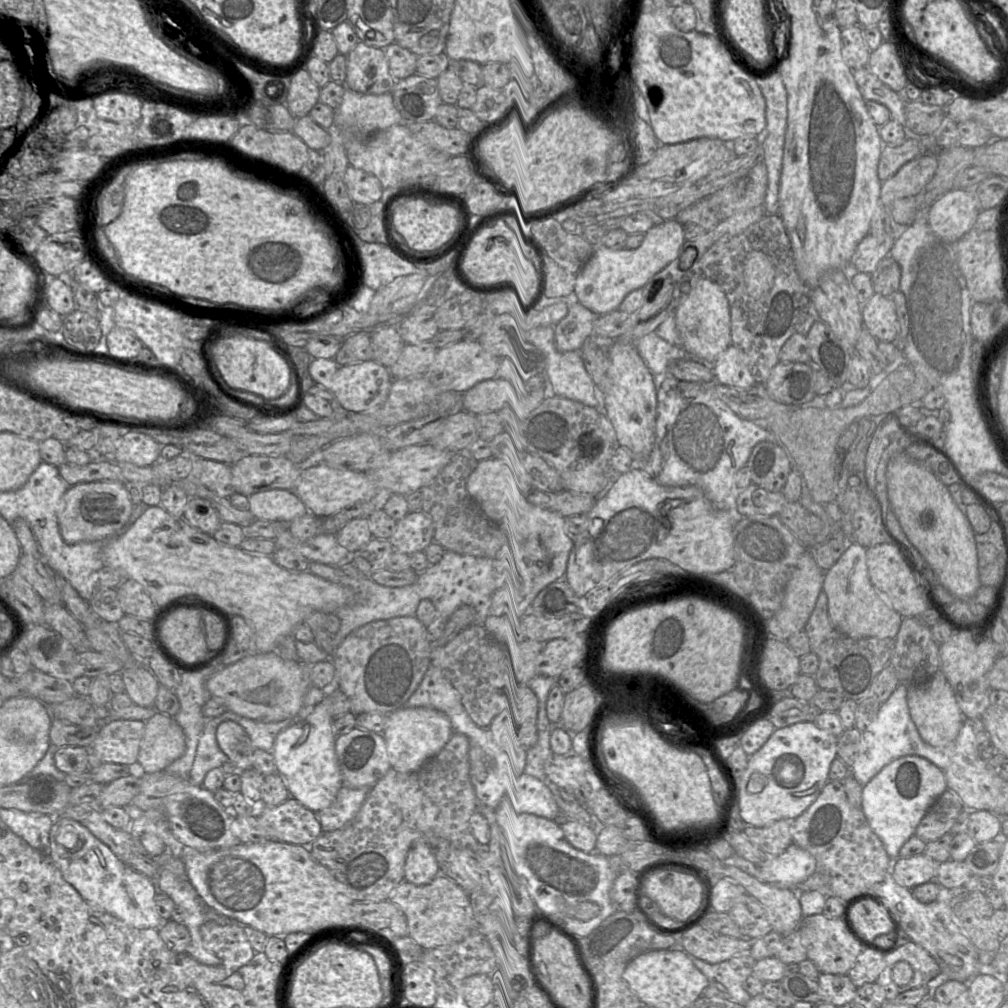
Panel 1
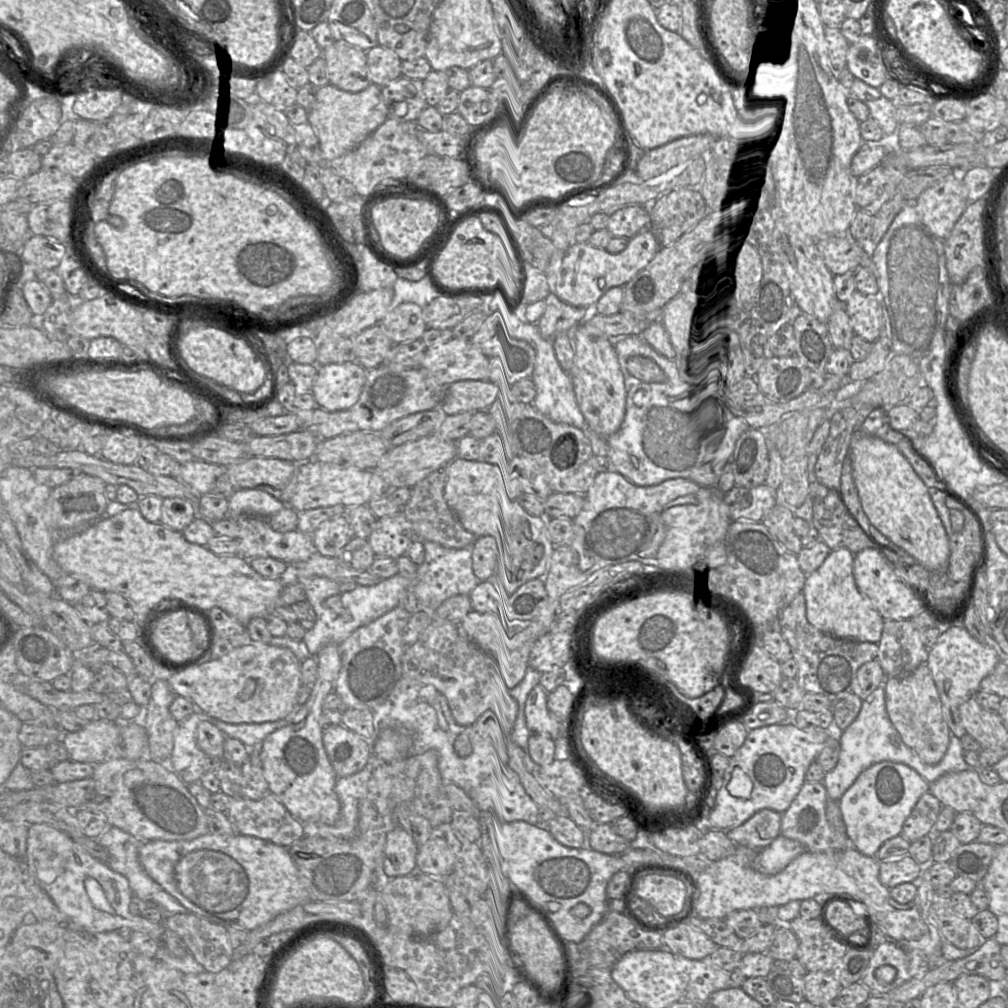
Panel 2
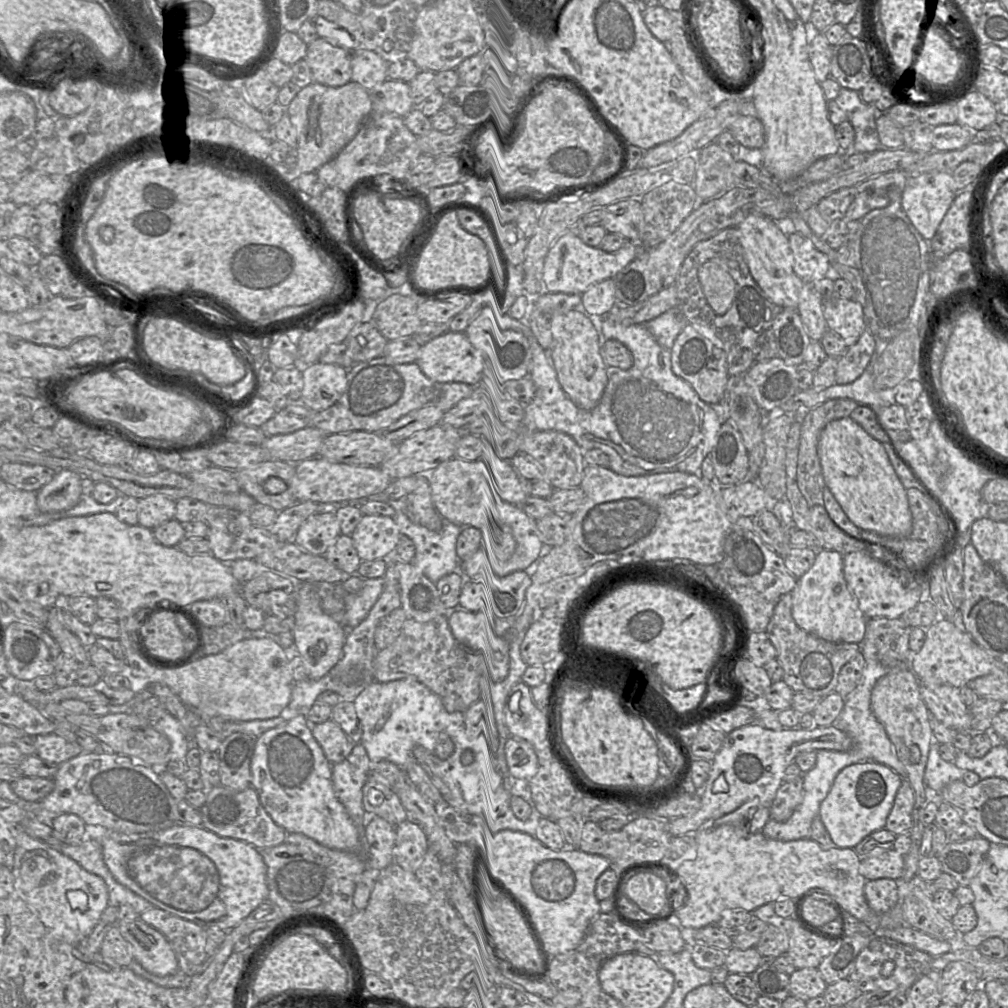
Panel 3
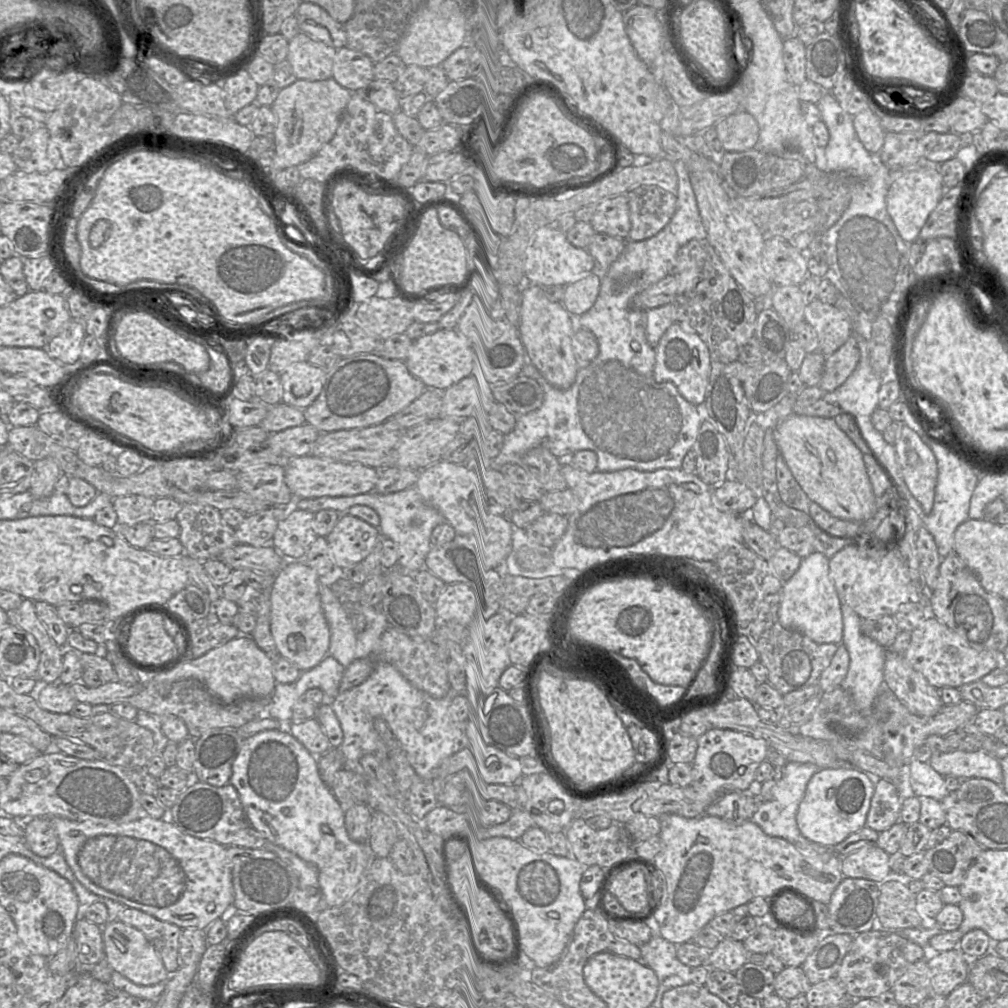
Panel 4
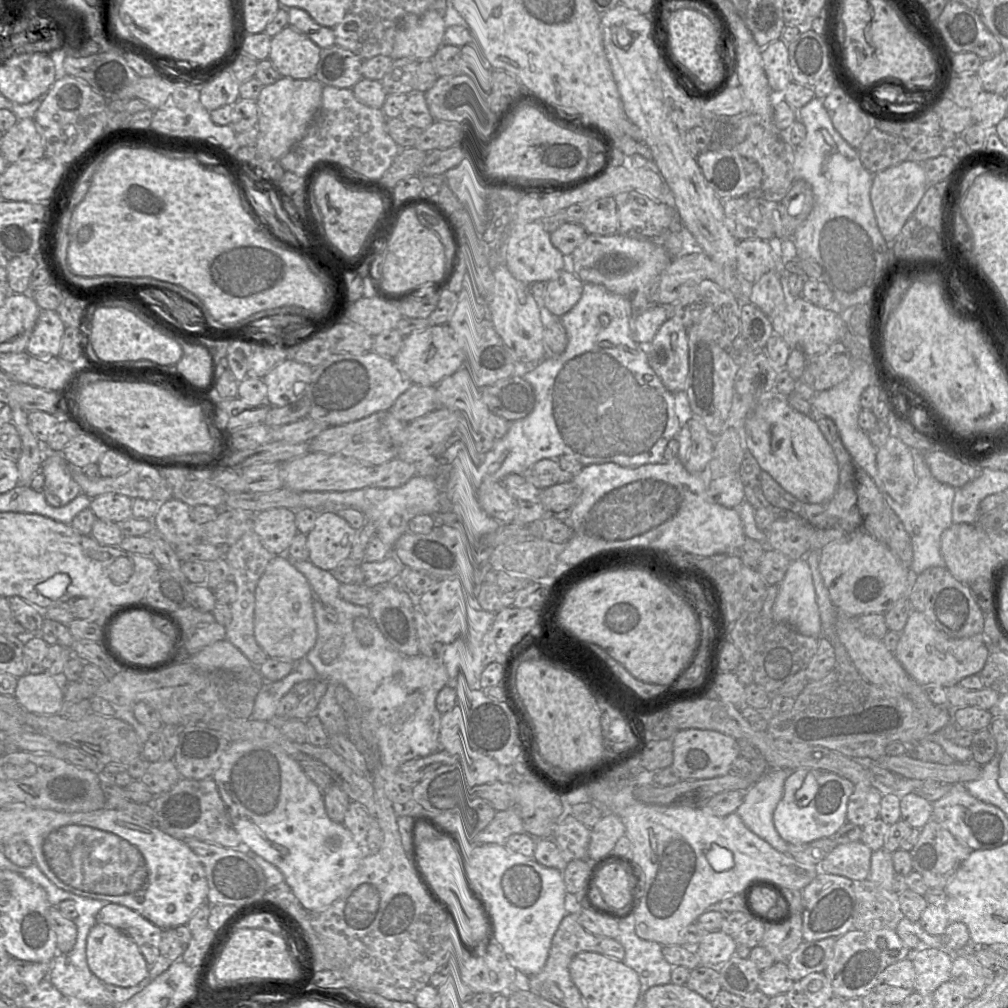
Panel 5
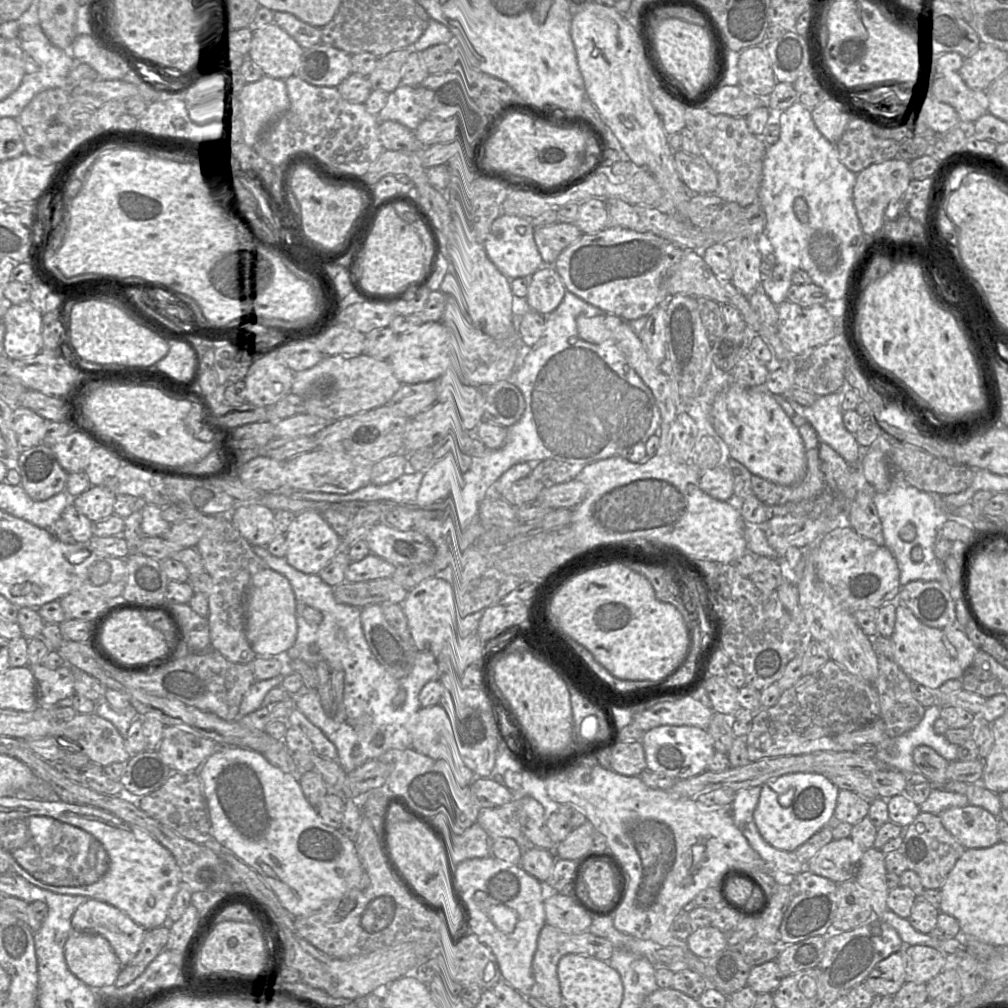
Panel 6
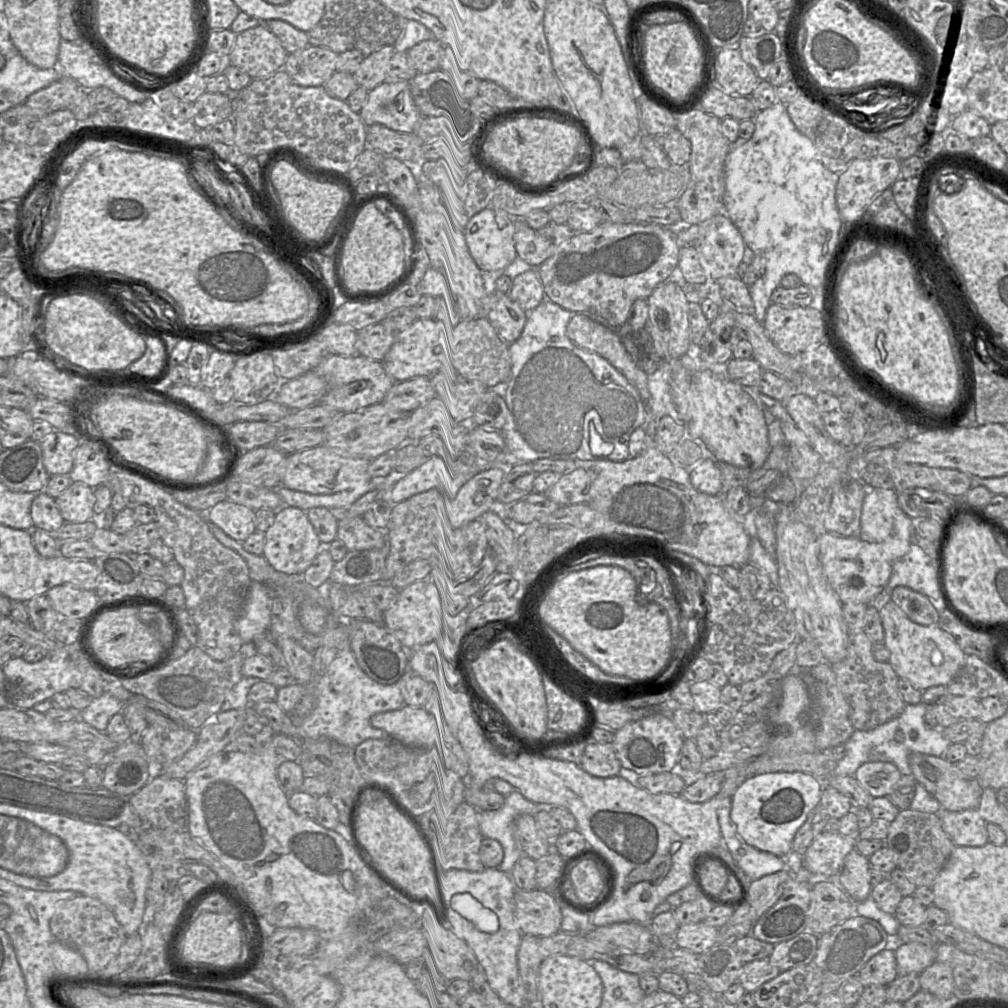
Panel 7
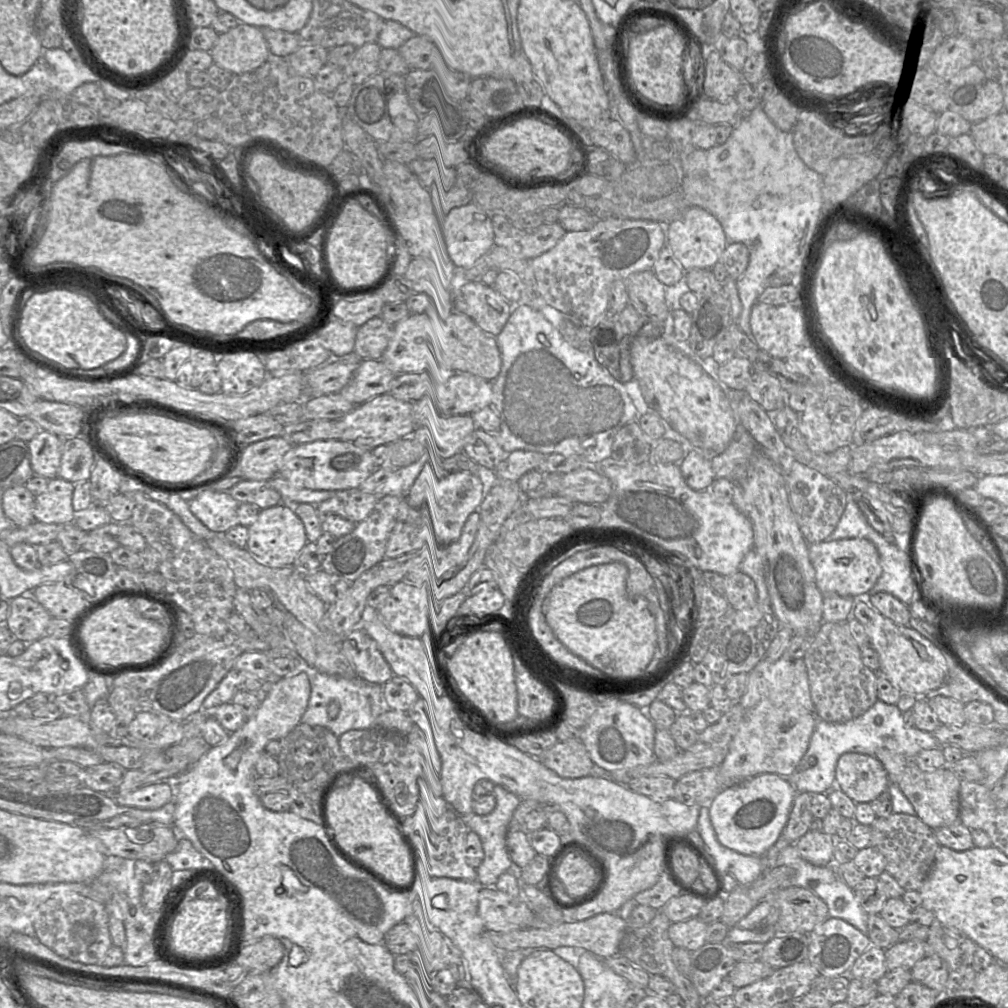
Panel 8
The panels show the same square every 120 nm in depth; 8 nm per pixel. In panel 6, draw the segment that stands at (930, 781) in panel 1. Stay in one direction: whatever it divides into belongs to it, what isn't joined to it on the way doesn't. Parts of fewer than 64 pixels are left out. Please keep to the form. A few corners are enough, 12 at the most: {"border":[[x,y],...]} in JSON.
{"border":[[792,773],[761,786],[753,818],[792,852],[833,820],[839,789]]}

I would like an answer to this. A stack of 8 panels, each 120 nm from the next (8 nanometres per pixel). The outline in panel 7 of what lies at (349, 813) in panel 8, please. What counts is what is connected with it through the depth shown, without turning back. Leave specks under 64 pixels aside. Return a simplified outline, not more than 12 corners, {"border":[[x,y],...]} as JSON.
{"border":[[384,795],[362,797],[352,823],[376,867],[442,924],[435,857]]}

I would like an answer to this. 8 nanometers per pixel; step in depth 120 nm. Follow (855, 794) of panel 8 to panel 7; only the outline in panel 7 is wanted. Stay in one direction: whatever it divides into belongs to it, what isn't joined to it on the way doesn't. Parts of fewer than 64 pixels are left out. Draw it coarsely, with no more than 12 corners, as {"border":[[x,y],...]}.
{"border":[[866,762],[853,775],[872,797],[902,778],[895,765]]}

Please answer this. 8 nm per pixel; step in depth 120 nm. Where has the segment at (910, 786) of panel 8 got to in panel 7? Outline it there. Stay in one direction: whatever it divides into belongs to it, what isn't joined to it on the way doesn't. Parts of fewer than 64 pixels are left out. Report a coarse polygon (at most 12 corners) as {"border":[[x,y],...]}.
{"border":[[912,753],[911,775],[942,811],[976,809],[983,788],[942,757]]}

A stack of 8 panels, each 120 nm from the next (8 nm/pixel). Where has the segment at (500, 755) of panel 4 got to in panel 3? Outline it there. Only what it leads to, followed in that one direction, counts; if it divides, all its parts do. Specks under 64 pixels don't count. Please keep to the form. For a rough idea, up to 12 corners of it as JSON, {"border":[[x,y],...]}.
{"border":[[503,742],[507,774],[529,781],[538,771],[533,746]]}

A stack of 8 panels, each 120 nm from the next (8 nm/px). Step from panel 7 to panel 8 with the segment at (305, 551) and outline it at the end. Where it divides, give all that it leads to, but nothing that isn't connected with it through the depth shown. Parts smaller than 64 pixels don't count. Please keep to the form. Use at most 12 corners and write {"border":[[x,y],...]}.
{"border":[[290,506],[262,509],[245,549],[261,564],[291,567],[308,543]]}

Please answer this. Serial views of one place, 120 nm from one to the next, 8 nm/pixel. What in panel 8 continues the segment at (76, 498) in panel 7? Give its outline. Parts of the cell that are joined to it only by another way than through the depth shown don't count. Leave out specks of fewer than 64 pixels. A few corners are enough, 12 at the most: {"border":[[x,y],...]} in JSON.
{"border":[[60,477],[35,496],[34,519],[72,524],[75,484]]}

